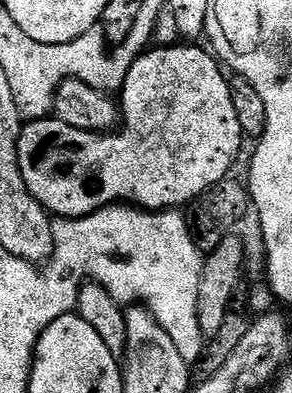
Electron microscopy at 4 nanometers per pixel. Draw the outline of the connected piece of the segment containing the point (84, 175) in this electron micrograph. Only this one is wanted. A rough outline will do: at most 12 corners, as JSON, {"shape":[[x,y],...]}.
{"shape":[[208,48],[135,59],[116,131],[22,124],[54,218],[173,211],[226,180],[243,134]]}

